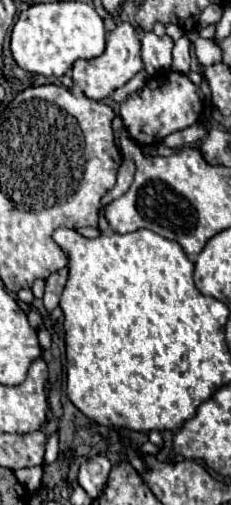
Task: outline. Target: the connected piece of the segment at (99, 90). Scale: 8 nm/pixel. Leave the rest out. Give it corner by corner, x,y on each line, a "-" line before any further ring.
130,23
116,25
114,31
106,37
106,51
100,57
94,59
80,59
72,65
72,81
82,89
82,93
90,99
104,99
112,91
126,85
138,71
142,71
142,59
140,59
140,39
136,29

